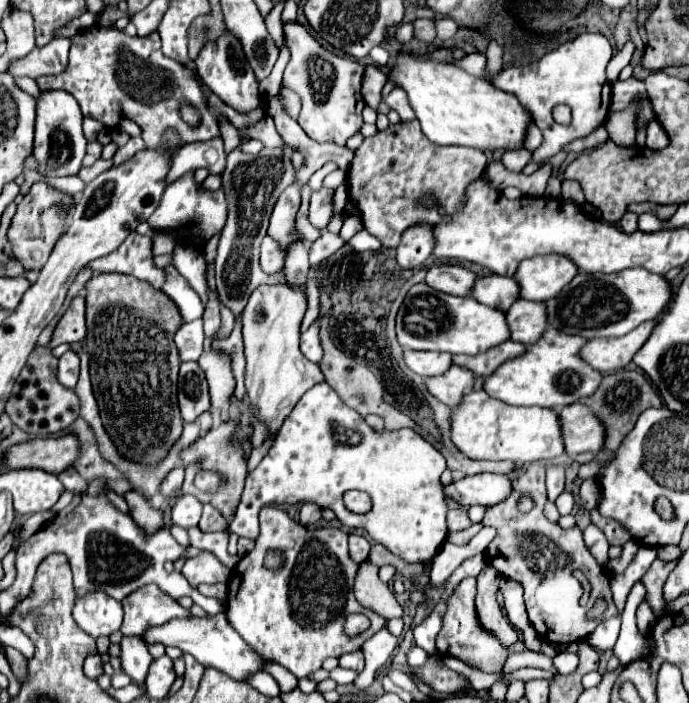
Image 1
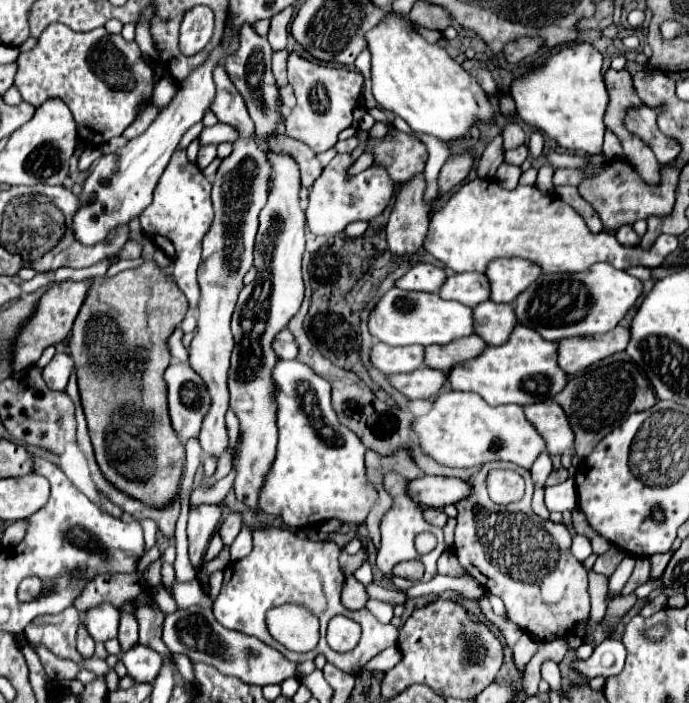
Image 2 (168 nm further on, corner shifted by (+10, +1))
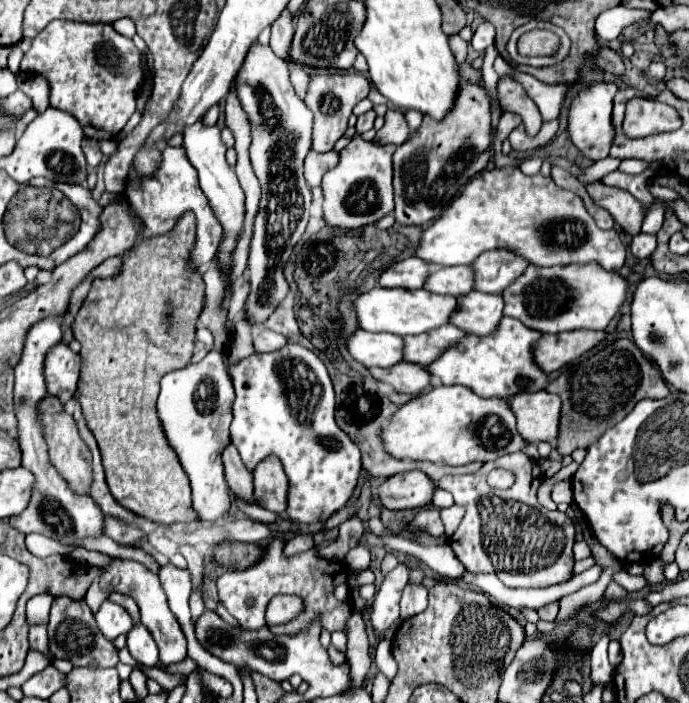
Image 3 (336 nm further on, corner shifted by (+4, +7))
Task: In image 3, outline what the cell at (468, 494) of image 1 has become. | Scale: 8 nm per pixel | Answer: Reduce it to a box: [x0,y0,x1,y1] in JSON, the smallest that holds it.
[380,470,438,510]

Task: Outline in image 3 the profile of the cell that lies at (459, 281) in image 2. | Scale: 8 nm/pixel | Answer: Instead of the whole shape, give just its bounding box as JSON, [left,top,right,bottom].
[424,266,474,296]

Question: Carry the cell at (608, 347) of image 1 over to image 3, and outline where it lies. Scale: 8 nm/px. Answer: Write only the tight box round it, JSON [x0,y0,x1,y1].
[534,330,608,374]

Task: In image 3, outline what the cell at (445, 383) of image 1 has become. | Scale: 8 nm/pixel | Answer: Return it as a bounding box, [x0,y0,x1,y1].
[370,362,430,394]

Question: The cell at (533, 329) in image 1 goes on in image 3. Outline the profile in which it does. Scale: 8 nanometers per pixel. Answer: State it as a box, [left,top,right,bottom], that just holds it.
[450,290,504,336]

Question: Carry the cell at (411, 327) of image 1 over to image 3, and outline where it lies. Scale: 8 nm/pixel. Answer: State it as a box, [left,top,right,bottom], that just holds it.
[356,288,458,336]

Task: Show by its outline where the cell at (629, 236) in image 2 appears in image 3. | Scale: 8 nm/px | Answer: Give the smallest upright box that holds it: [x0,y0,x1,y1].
[630,234,656,258]

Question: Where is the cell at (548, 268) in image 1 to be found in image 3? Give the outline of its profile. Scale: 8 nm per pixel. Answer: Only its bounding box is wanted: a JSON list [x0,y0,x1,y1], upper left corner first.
[474,250,530,294]

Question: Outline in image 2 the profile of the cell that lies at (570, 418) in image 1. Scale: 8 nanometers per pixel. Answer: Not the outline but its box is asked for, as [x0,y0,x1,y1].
[524,400,574,454]

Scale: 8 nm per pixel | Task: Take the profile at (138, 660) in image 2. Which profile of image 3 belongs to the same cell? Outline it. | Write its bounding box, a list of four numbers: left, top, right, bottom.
[128,624,158,666]

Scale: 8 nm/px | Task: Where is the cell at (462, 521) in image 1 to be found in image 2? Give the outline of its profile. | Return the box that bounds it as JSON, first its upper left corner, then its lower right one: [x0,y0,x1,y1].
[424,508,448,526]

